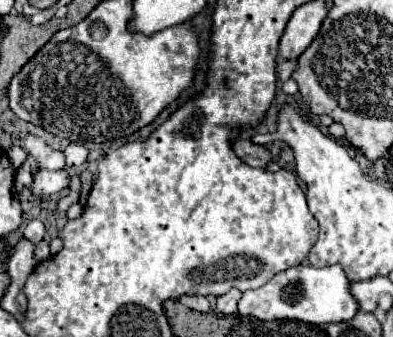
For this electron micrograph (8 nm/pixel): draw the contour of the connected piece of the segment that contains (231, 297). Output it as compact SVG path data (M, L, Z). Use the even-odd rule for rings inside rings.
M230 289L228 293L220 295L220 297L216 299L216 307L218 307L218 311L224 313L224 315L234 315L234 313L236 313L236 305L238 305L240 295L242 295L242 293L240 293L238 289Z

